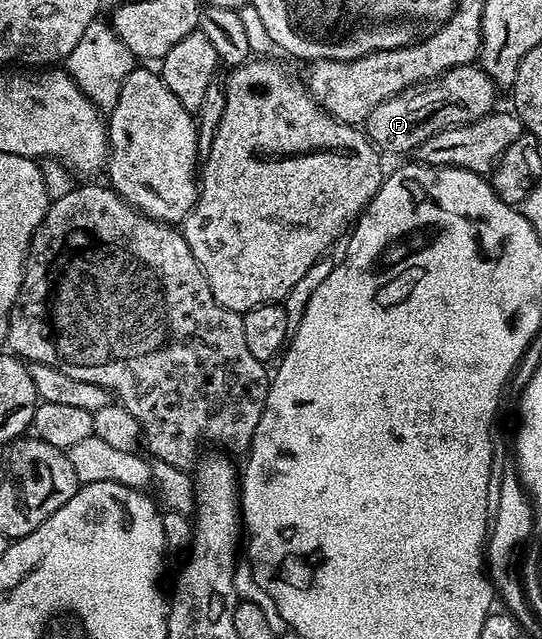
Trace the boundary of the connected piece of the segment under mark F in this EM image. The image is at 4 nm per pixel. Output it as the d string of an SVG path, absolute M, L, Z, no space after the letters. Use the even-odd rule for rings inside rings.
M469 63L445 71L426 83L412 85L396 93L396 97L388 97L388 101L380 101L380 105L376 105L376 109L372 109L367 117L364 130L379 152L391 151L394 155L402 155L405 151L414 153L419 145L428 141L428 137L444 129L474 123L491 114L496 107L494 98L497 95L500 95L500 91L492 77L485 75L481 66Z

